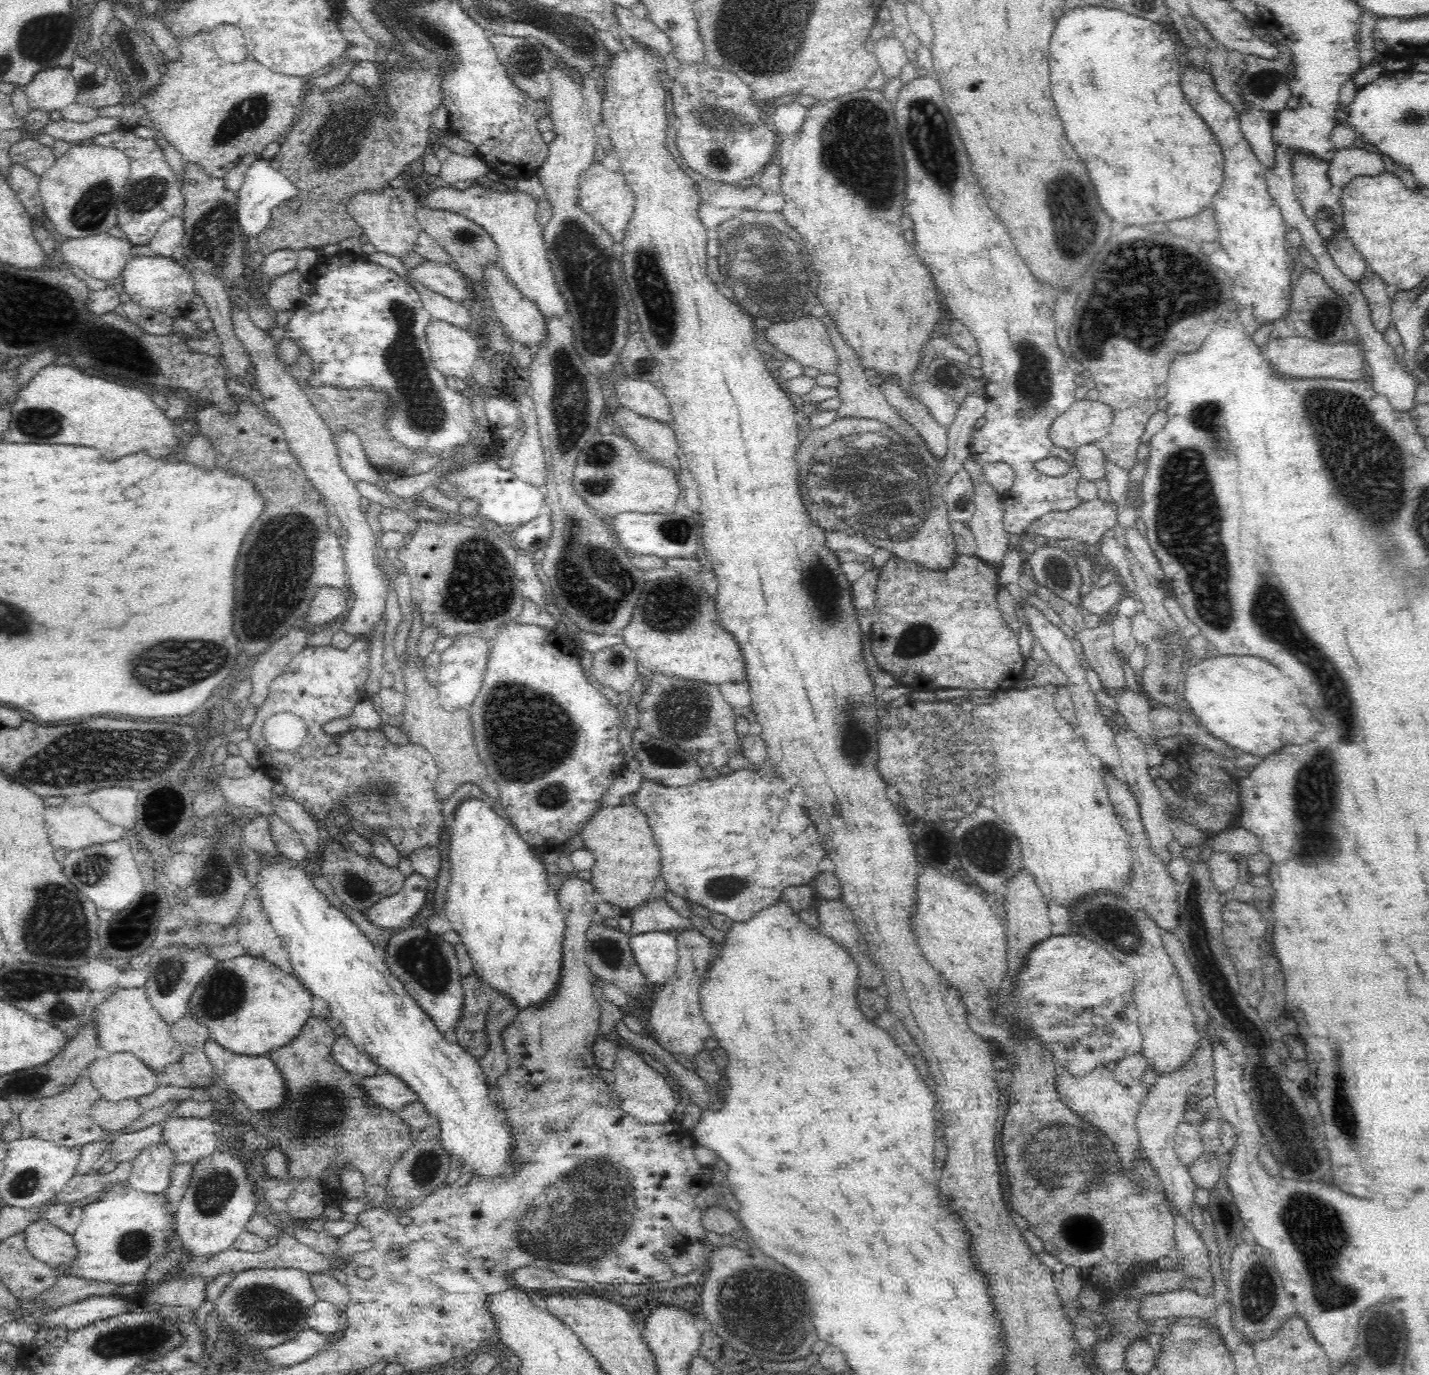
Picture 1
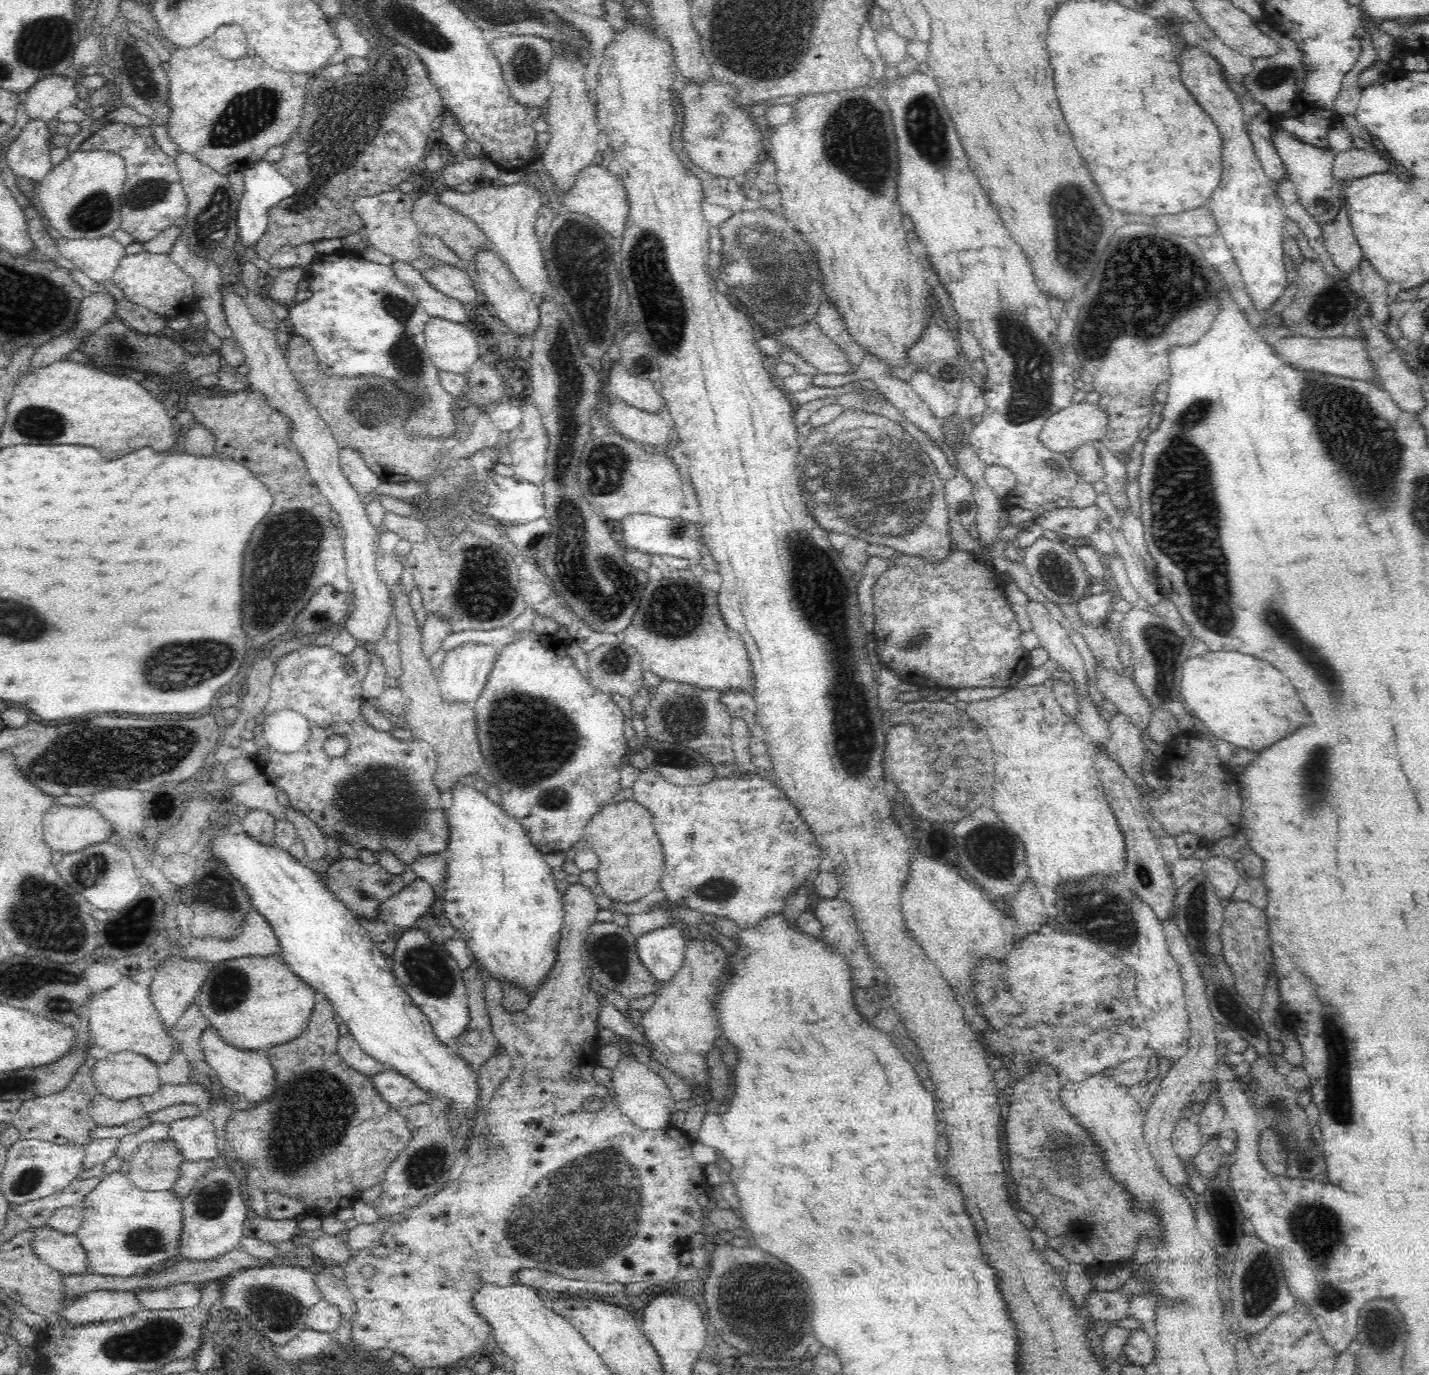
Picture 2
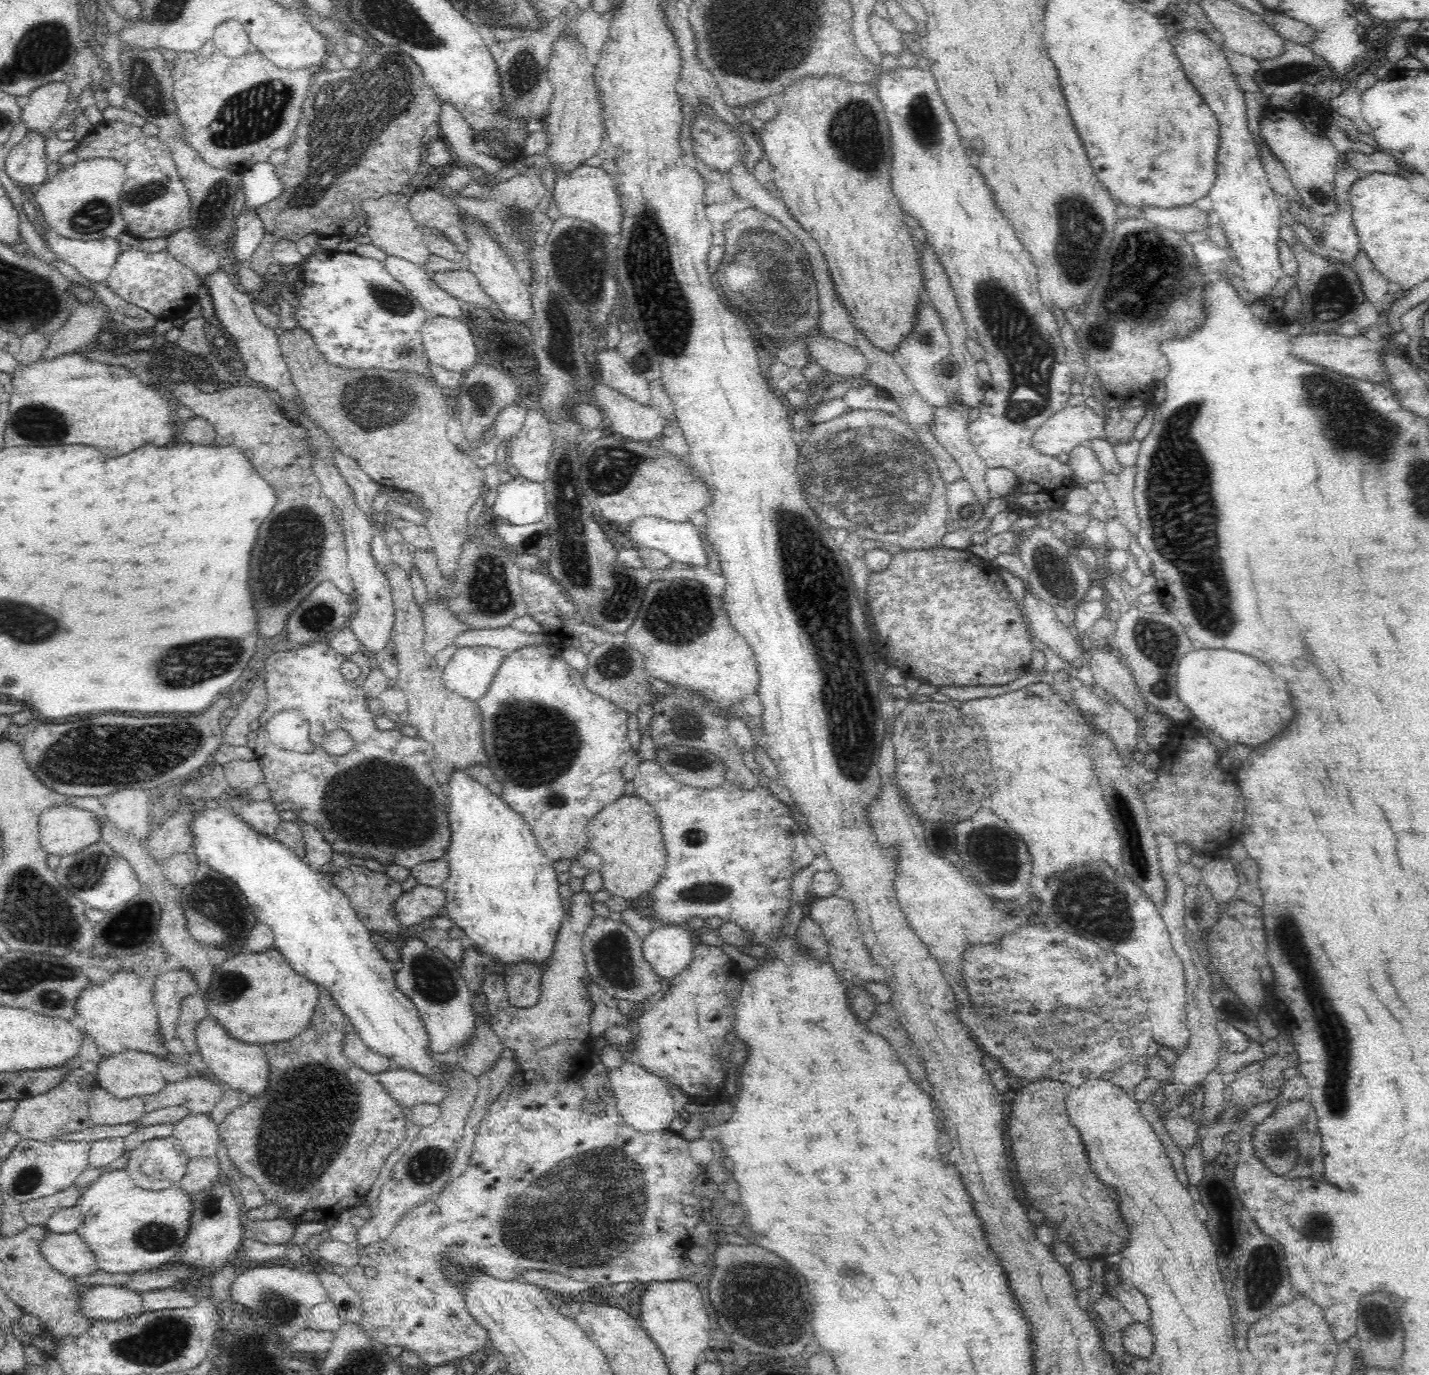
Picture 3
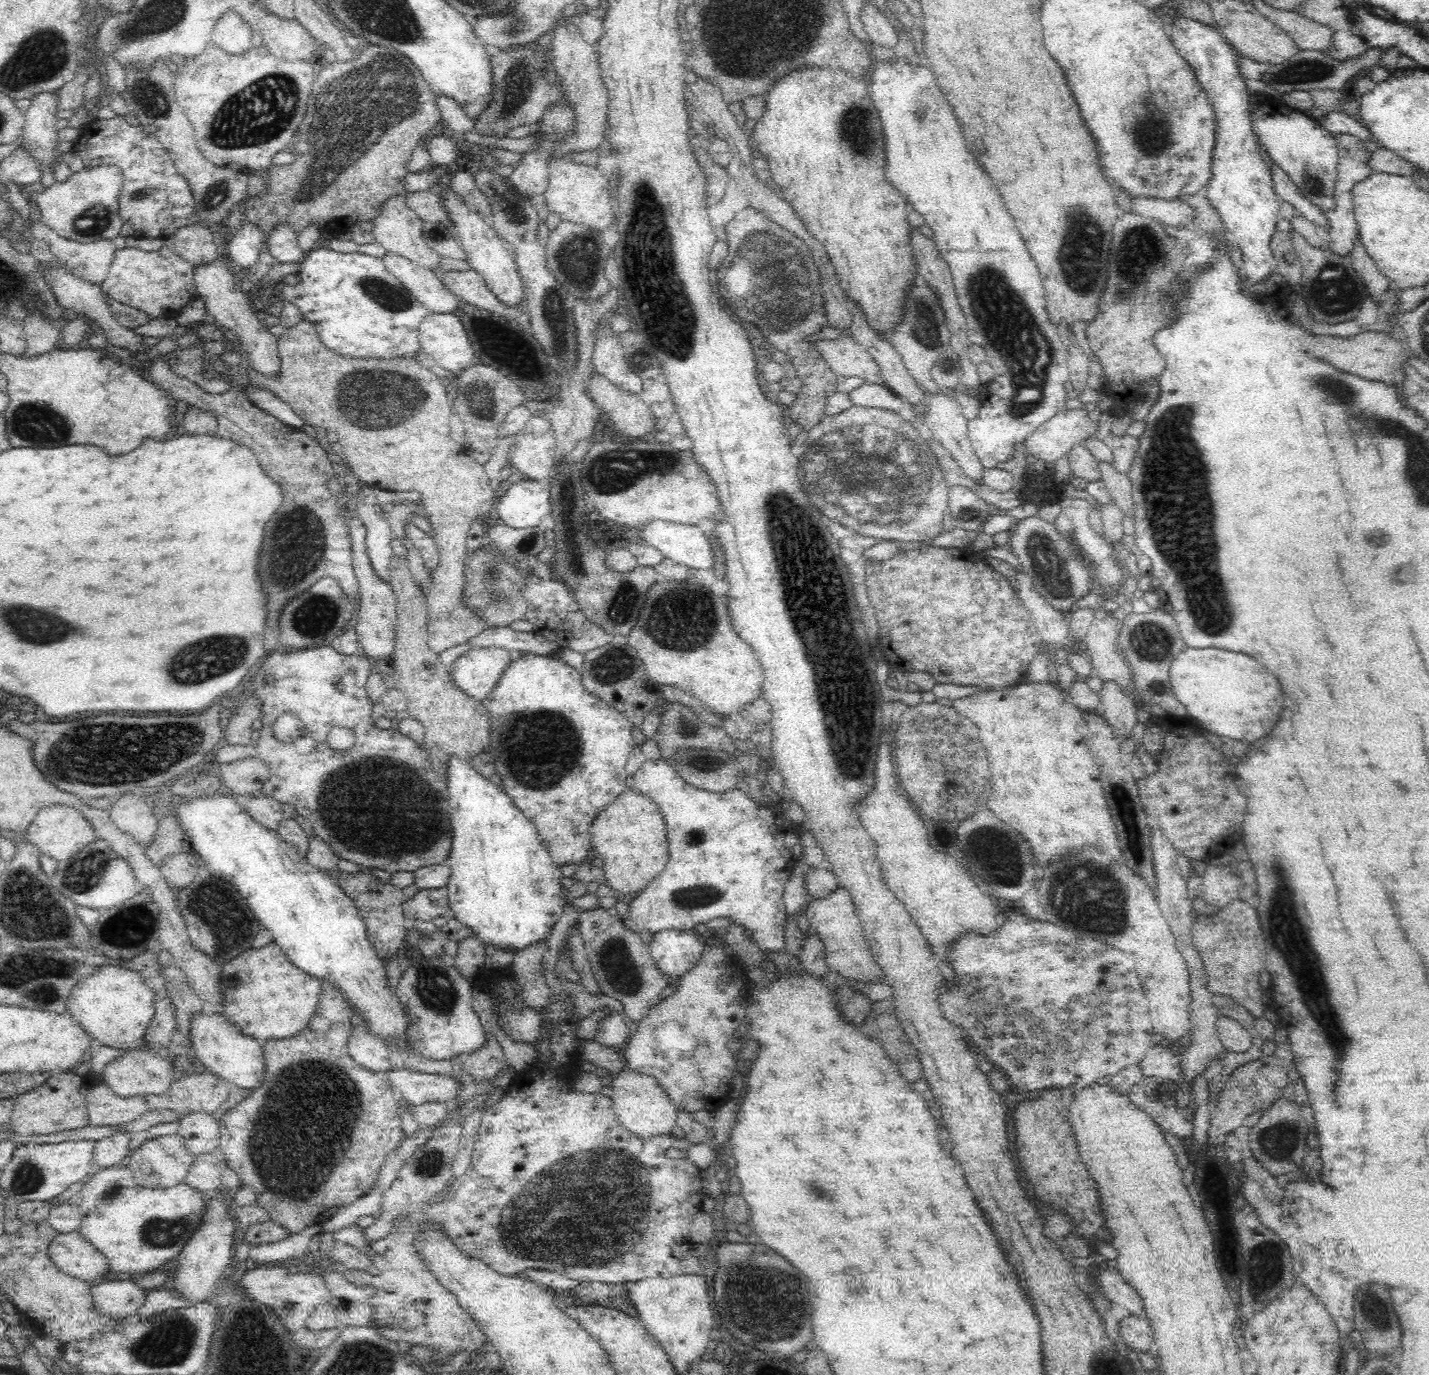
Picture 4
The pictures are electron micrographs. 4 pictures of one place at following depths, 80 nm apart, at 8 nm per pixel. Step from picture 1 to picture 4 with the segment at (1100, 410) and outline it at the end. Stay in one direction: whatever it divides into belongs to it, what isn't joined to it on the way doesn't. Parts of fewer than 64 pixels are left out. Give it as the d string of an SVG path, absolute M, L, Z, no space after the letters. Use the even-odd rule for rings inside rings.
M1064 409L1024 438L1024 456L1053 463L1065 457L1074 444L1083 443L1086 438L1095 435L1097 426L1088 417L1087 410Z

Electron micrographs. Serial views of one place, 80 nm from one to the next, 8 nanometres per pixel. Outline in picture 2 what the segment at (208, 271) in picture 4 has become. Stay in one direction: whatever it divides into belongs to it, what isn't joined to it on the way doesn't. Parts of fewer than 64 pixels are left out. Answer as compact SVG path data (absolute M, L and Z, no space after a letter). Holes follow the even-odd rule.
M224 284L221 286L220 293L222 293L222 311L226 317L226 323L232 329L234 338L244 354L244 361L248 364L249 371L243 379L251 389L262 391L271 406L288 419L289 427L291 427L291 441L302 455L308 474L331 504L331 510L338 512L347 573L351 582L350 592L354 593L356 605L355 610L350 612L344 620L344 627L361 645L371 650L374 644L384 636L393 614L391 591L380 578L376 568L377 556L374 552L377 539L376 529L370 523L358 493L341 471L338 443L334 440L322 417L318 415L318 411L306 398L306 393L287 366L284 352L276 341L276 331L263 327L250 315L244 292L236 291L229 284Z

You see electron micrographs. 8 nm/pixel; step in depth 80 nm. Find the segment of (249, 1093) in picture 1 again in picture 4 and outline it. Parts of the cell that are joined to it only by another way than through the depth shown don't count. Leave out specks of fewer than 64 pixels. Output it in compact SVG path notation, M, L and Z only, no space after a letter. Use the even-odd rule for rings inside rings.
M205 1006L190 1018L190 1048L195 1060L203 1070L226 1080L231 1086L250 1090L258 1086L264 1074L265 1060L259 1040L241 1032L237 1024L229 1021L220 1010L214 1011Z

